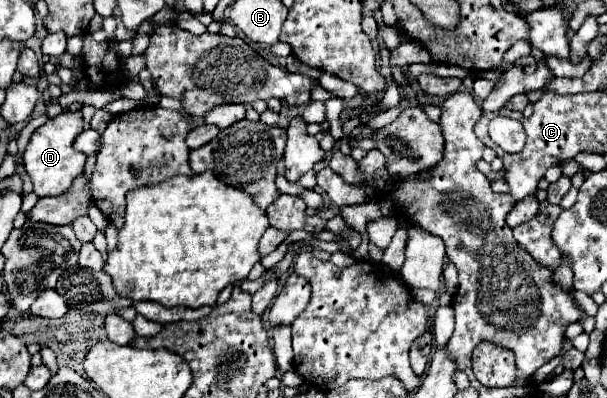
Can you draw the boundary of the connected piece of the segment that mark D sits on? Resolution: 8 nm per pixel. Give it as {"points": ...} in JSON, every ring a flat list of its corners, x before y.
{"points":[[68,111,68,113,60,113,56,119,46,121,42,127,38,127,26,147,26,151,22,153,24,157,24,165,26,171,34,183,34,193,38,197,56,197,62,195,70,189,72,181,82,173,84,163,86,163,86,155,76,151,72,147,74,139,82,133,82,113,76,111]]}

